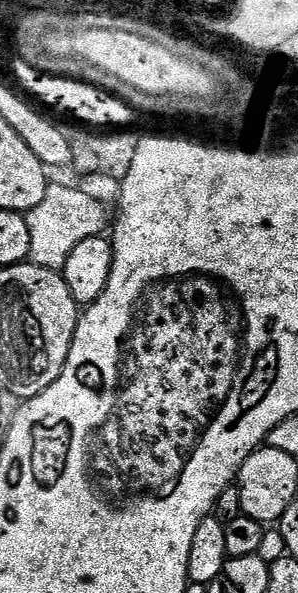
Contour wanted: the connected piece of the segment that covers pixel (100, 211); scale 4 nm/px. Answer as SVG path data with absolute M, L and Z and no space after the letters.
M107 171L86 173L78 179L76 186L49 185L42 204L27 211L30 228L30 261L35 266L45 266L57 272L63 271L66 259L74 246L81 240L90 240L90 236L104 234L110 222L110 214L104 211L103 204L115 205L120 199L120 179L112 177Z

